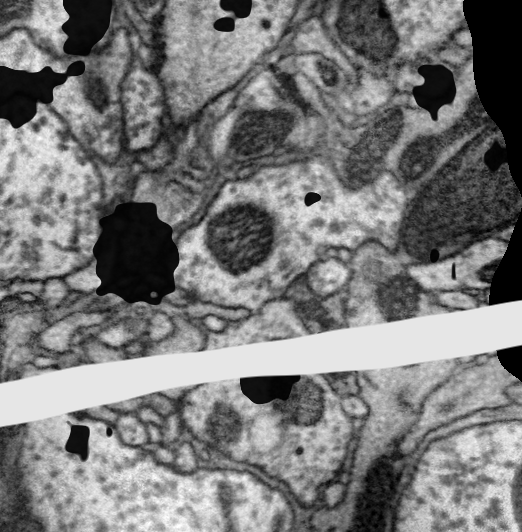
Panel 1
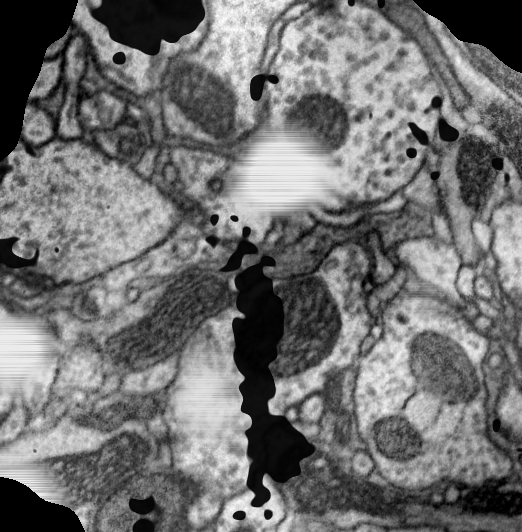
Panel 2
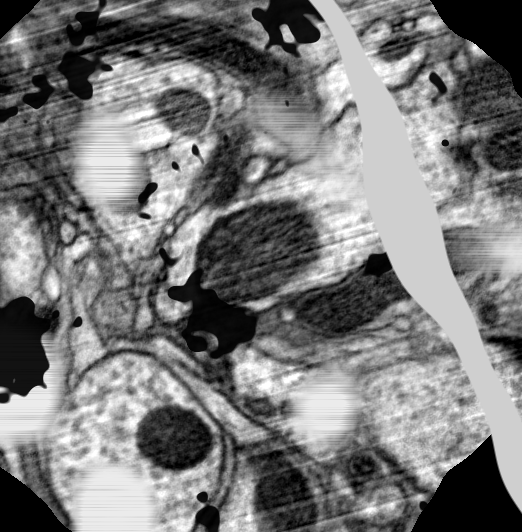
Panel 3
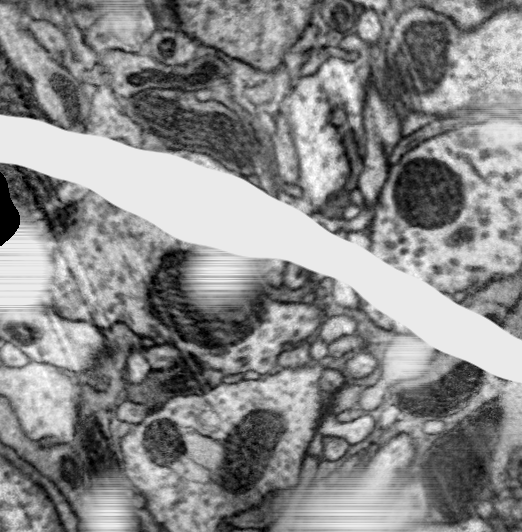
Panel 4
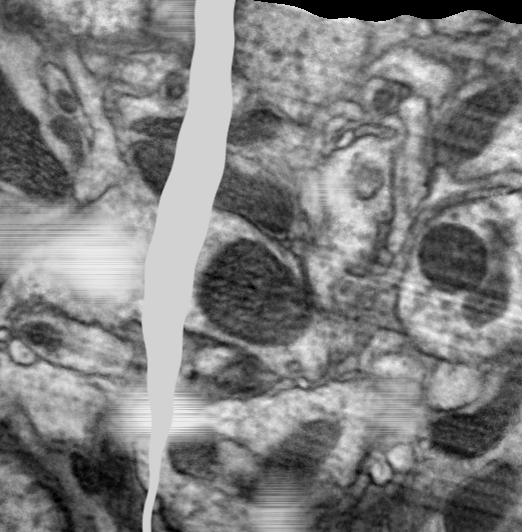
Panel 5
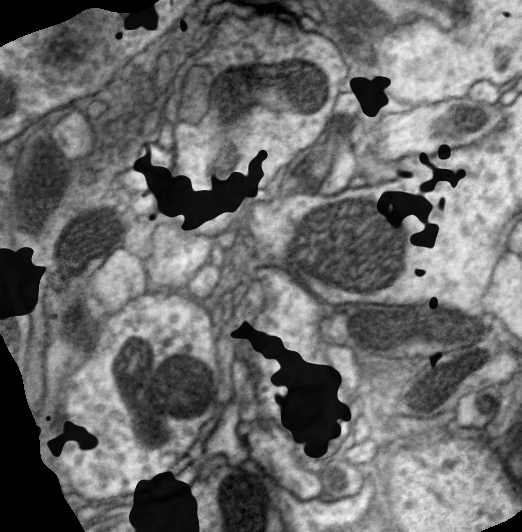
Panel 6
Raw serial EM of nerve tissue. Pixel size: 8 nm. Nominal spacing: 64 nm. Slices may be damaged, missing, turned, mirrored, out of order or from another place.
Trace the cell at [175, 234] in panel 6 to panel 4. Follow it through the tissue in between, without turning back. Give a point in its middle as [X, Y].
[342, 346]

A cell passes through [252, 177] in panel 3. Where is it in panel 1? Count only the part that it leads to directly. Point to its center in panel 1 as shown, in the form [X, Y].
[327, 278]

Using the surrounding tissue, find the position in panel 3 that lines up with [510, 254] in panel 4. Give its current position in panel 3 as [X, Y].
[69, 456]

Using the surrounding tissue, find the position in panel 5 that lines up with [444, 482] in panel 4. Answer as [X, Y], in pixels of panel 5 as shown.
[465, 528]

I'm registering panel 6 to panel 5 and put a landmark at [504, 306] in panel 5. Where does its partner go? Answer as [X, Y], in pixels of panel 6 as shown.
[115, 371]

